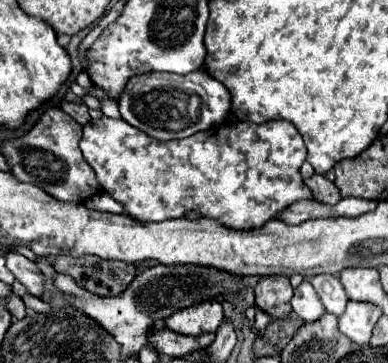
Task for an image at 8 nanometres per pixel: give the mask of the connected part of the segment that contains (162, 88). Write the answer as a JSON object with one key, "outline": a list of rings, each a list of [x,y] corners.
{"outline":[[[195,70],[185,76],[179,74],[133,76],[119,98],[121,116],[135,128],[141,128],[151,138],[161,142],[187,138],[195,132],[219,126],[229,114],[229,110],[231,110],[229,90],[203,70]]]}

